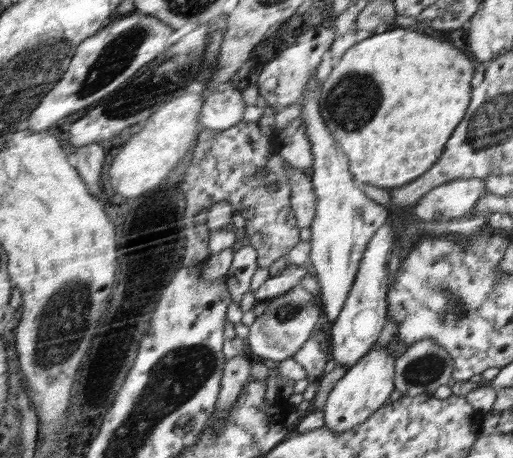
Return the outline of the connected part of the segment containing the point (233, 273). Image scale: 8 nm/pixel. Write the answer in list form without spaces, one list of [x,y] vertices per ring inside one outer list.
[[[244,245],[234,253],[232,265],[224,276],[228,292],[231,293],[233,303],[239,303],[251,283],[251,278],[257,270],[257,250],[251,245]]]

